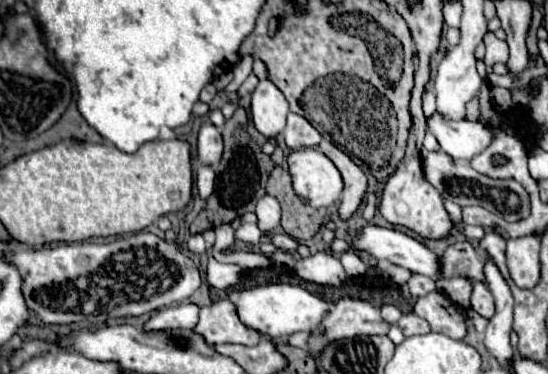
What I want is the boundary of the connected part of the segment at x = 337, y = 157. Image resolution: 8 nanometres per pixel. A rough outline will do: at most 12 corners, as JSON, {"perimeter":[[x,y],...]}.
{"perimeter":[[329,141],[319,149],[343,177],[339,217],[347,221],[361,205],[367,177]]}

